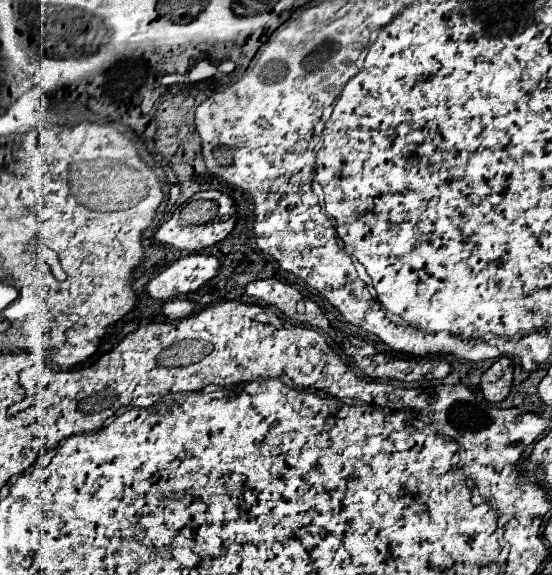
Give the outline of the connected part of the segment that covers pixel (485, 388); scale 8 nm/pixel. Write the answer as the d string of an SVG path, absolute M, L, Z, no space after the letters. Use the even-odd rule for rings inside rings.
M499 358L481 378L481 392L489 402L501 402L513 384L513 362L509 358Z

